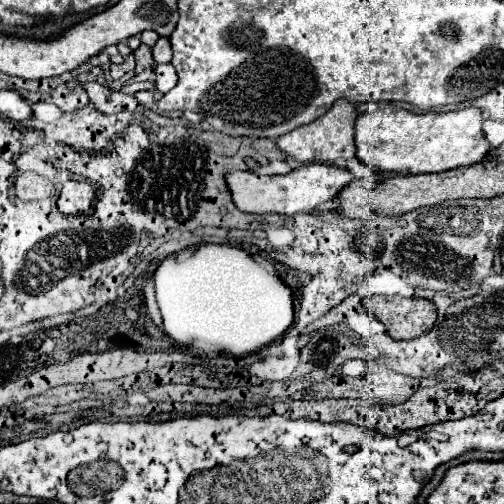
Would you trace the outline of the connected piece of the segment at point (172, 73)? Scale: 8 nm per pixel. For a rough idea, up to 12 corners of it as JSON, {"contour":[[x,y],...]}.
{"contour":[[156,64],[154,86],[166,94],[178,76],[172,64]]}

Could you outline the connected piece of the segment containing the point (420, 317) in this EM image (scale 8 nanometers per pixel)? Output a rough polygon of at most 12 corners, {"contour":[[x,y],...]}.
{"contour":[[370,296],[364,308],[394,340],[412,340],[436,322],[424,298]]}

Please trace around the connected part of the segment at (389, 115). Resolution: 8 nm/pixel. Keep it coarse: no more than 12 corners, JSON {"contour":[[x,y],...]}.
{"contour":[[464,102],[360,114],[356,157],[380,174],[480,162],[484,116]]}

